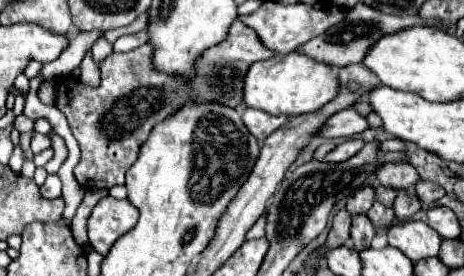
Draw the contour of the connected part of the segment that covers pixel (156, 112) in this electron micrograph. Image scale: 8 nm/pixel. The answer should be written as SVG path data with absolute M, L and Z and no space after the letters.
M239 19L233 21L229 27L229 35L225 41L219 45L209 47L201 57L195 61L195 75L191 79L183 79L179 75L169 75L163 71L157 71L153 67L153 45L147 43L143 47L137 47L127 53L111 53L99 63L101 71L101 83L99 87L89 87L83 85L77 77L67 75L57 81L55 85L55 107L67 117L71 131L81 147L81 161L73 169L75 179L79 181L81 187L85 189L111 189L113 185L125 185L125 173L127 169L137 161L141 145L147 141L151 129L171 117L179 107L189 105L191 101L199 103L223 103L227 107L237 109L239 105L245 107L243 103L243 79L247 75L247 69L255 63L269 59L273 51L263 47L263 43L257 39L255 31L243 25Z

